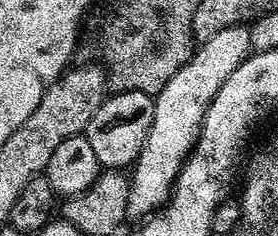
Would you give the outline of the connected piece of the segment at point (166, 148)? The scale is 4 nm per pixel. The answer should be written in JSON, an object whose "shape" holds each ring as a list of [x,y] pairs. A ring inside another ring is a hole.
{"shape":[[[247,26],[227,27],[214,33],[214,37],[203,40],[182,69],[178,69],[178,73],[174,73],[174,77],[162,85],[154,97],[154,121],[150,121],[150,133],[146,133],[146,141],[130,171],[128,214],[133,220],[143,220],[168,202],[178,173],[200,136],[200,126],[210,101],[214,101],[226,77],[230,77],[230,73],[242,65],[252,50],[251,33]]]}

